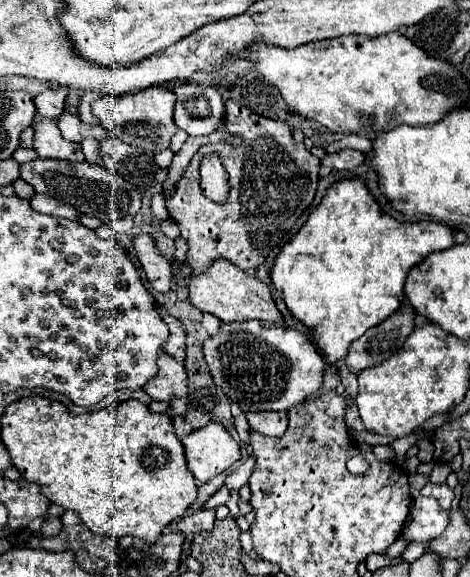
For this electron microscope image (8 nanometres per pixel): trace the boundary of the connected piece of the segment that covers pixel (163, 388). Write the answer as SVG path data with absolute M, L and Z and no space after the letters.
M161 352L159 354L159 372L143 386L151 400L165 400L171 408L183 416L187 410L187 372L181 360Z

